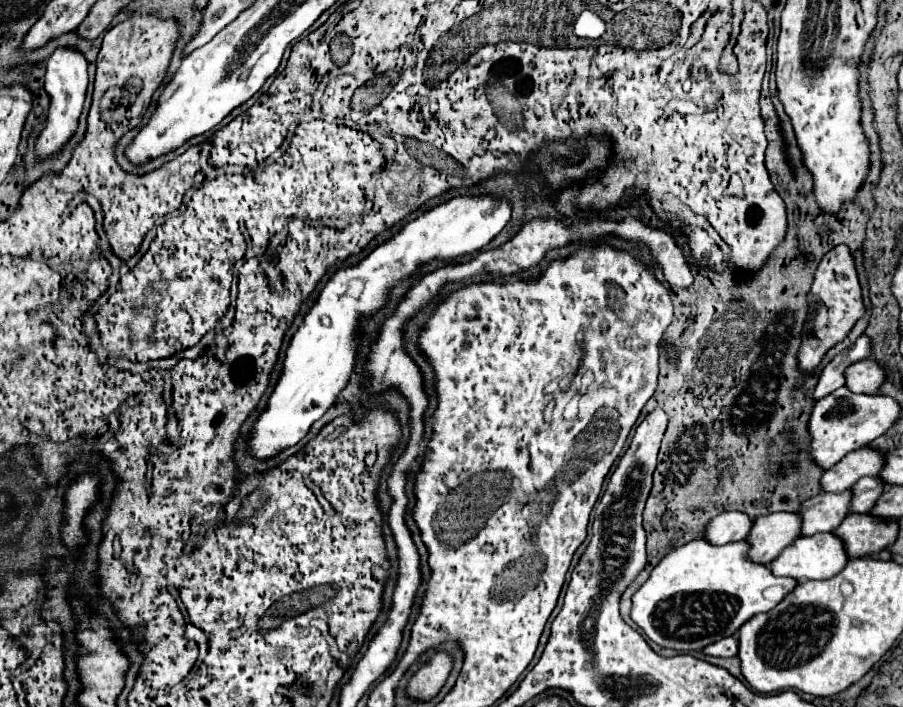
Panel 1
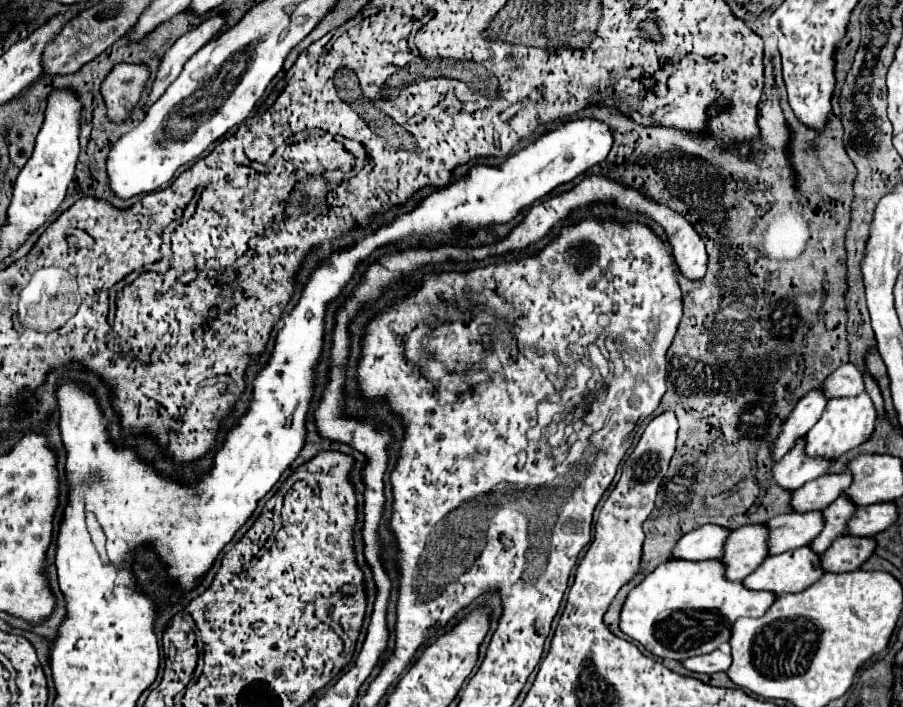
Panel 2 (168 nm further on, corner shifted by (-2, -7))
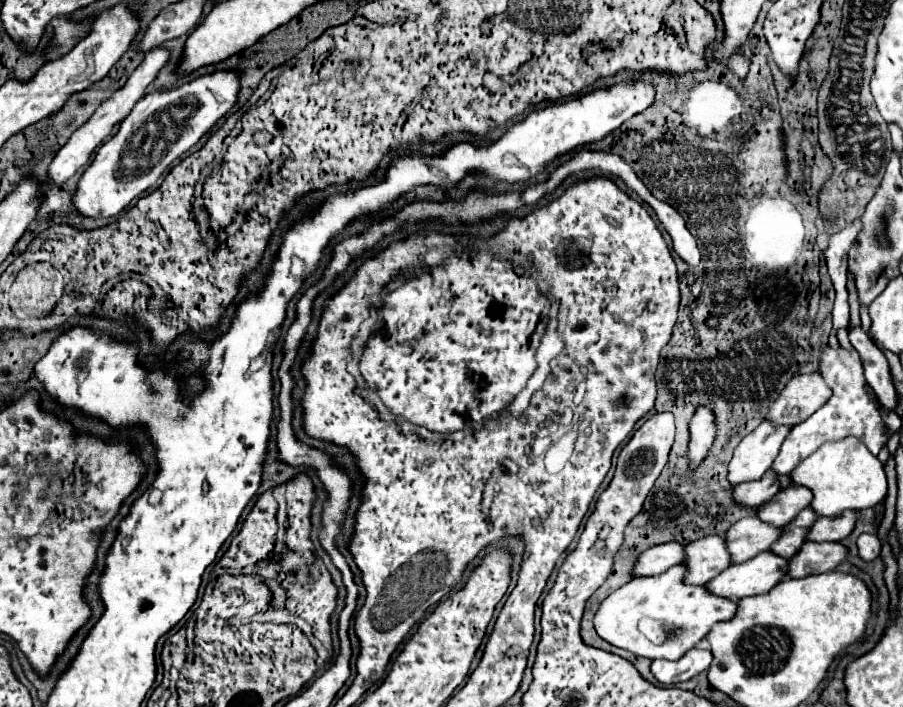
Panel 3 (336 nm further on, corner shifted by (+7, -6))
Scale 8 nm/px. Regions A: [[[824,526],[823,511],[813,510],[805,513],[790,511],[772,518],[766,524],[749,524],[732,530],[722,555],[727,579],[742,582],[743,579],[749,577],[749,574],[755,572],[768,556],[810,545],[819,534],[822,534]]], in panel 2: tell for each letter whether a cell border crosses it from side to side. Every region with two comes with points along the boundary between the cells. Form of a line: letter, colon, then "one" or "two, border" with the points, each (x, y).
A: two, border (766, 524), (765, 527), (769, 531), (768, 552), (770, 554)

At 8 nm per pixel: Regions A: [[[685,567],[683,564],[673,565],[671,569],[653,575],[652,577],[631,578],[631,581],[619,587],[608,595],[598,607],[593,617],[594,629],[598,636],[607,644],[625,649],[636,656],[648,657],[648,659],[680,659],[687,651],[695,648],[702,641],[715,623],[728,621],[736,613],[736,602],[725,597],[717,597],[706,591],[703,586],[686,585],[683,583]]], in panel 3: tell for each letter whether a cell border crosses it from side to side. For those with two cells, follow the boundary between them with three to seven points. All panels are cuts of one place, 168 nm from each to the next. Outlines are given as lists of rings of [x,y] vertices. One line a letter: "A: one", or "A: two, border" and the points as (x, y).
A: one

